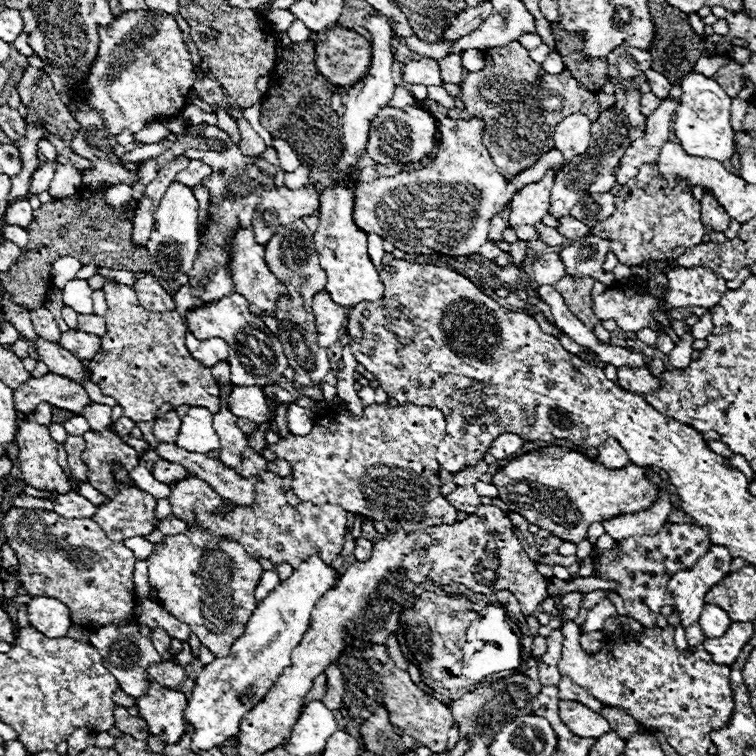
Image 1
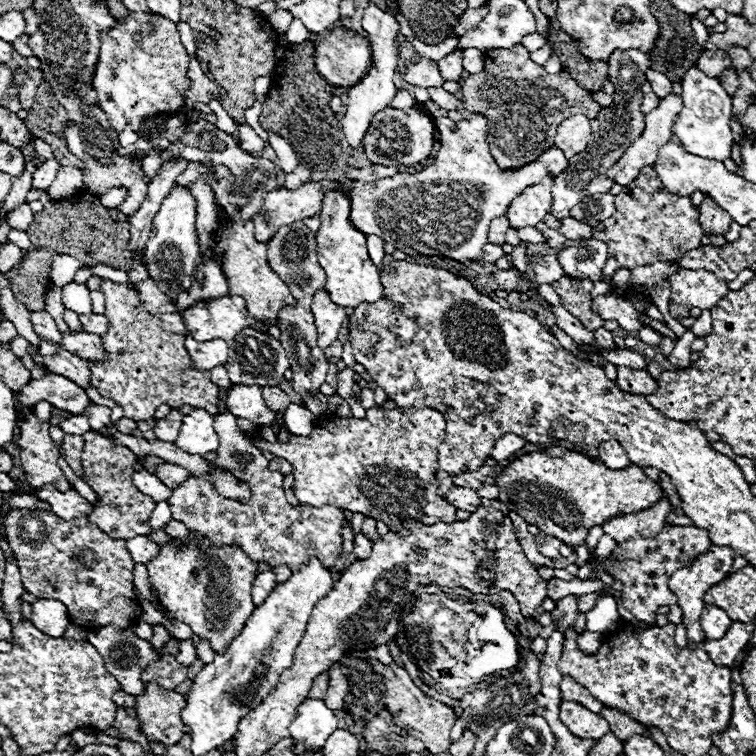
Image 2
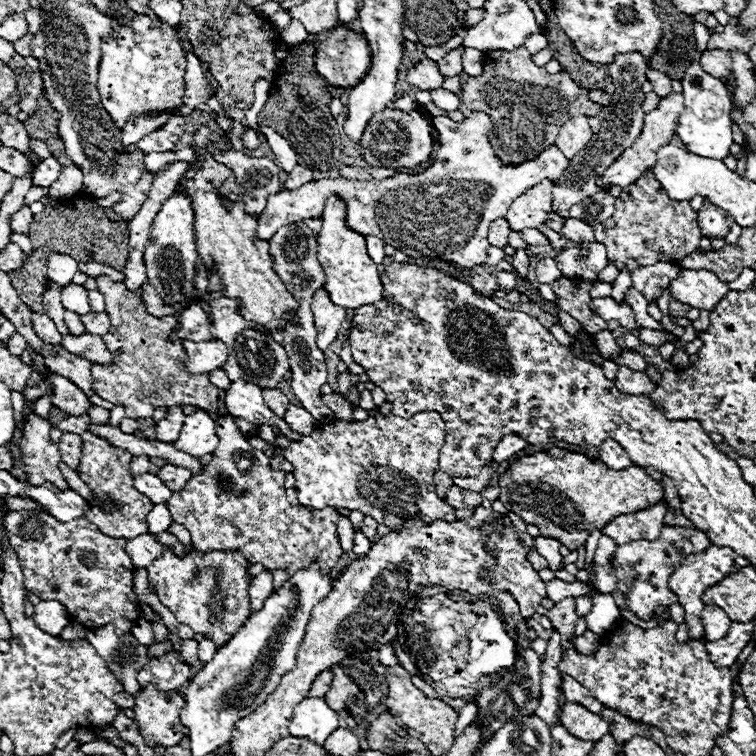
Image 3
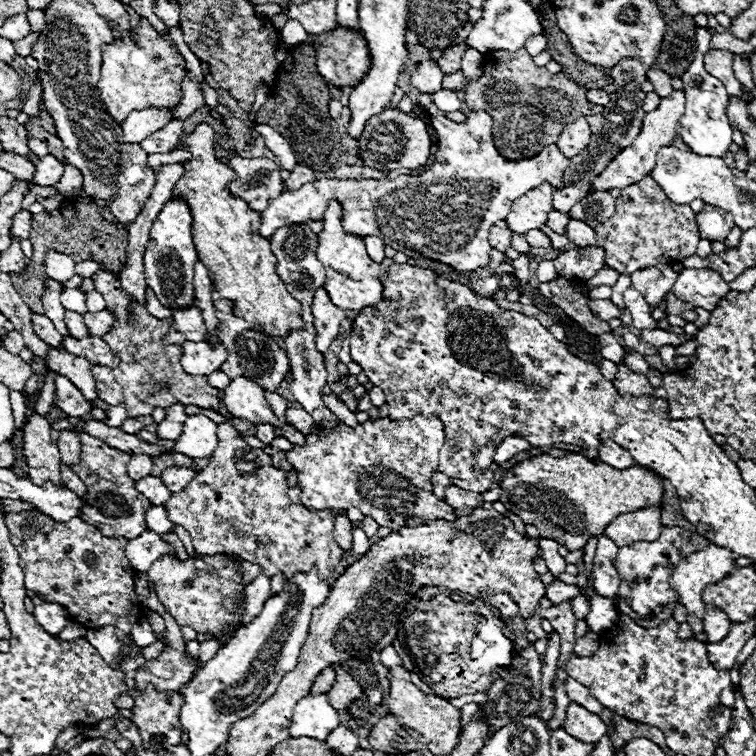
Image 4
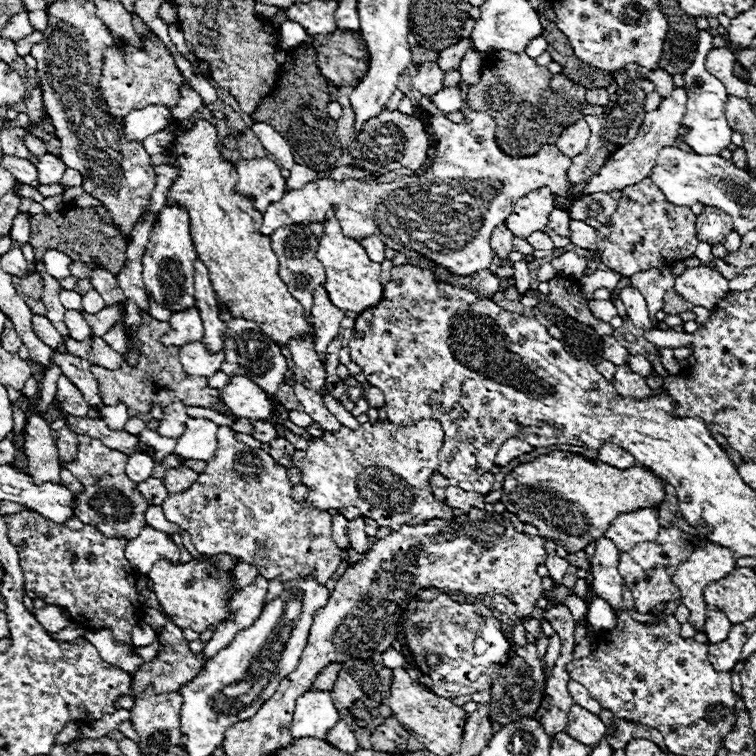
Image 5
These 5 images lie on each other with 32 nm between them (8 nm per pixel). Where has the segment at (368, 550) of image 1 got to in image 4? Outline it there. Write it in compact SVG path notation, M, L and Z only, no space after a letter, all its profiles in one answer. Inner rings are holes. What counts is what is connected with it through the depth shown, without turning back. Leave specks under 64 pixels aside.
M362 522L352 524L352 550L356 554L366 554L370 550L370 540L362 530Z

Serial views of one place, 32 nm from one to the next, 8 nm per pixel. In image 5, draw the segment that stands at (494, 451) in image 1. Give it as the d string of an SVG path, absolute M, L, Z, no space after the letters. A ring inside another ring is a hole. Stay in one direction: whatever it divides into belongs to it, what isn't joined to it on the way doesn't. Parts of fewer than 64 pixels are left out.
M508 438L508 440L500 446L500 450L498 450L498 454L496 454L496 464L498 464L498 466L506 466L510 460L514 460L516 456L526 454L526 452L530 452L530 450L532 450L532 446L530 446L528 442Z

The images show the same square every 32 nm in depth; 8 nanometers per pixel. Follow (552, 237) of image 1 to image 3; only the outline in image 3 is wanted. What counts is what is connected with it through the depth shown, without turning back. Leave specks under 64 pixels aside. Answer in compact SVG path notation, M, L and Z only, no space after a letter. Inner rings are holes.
M541 224L537 229L540 230L548 240L550 240L550 246L552 246L552 248L564 248L566 238L564 238L562 234L554 232L552 228L547 227L545 224Z

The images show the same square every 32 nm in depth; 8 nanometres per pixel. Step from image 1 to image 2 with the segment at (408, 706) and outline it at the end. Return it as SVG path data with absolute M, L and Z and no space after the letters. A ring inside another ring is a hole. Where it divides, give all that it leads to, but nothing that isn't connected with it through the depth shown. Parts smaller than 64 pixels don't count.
M388 664L382 670L382 682L386 686L384 692L384 706L388 712L392 712L392 720L396 726L406 730L410 736L424 742L424 746L432 754L442 754L450 748L450 728L456 722L456 716L450 706L426 696L408 676L408 672L396 664Z

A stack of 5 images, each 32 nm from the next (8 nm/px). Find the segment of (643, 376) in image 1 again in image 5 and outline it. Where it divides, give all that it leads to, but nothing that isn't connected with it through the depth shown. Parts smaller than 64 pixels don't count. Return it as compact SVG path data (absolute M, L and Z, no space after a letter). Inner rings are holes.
M628 366L616 368L612 386L616 388L616 392L620 392L620 396L632 396L632 398L650 398L652 396L652 390L646 384L646 378L638 376Z

